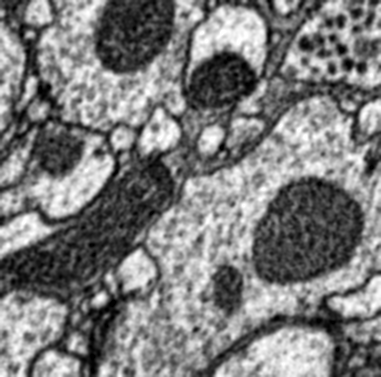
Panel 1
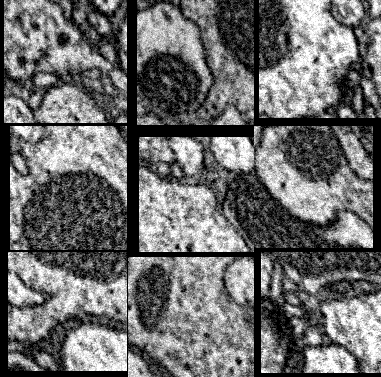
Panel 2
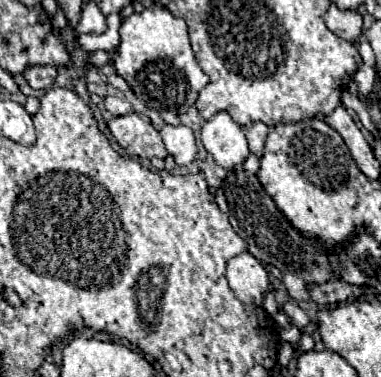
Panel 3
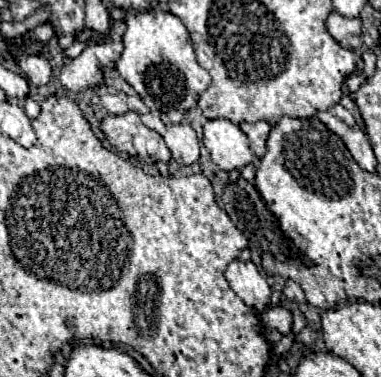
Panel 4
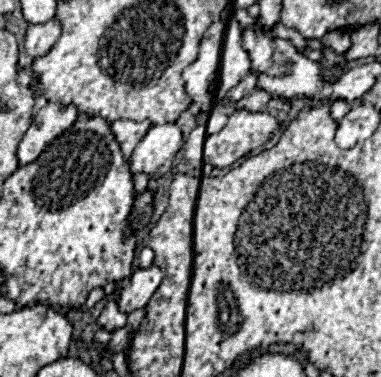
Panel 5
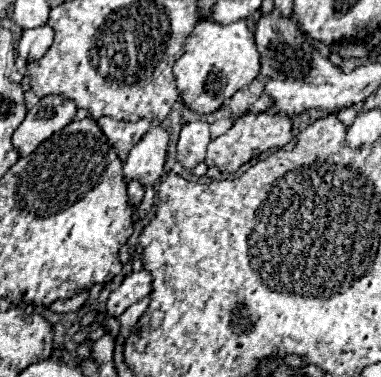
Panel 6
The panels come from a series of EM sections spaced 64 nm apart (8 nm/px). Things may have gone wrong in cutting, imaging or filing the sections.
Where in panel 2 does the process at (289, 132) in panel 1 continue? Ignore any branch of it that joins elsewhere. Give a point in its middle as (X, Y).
(105, 231)

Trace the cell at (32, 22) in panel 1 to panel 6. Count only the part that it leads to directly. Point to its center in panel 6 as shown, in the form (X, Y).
(33, 42)

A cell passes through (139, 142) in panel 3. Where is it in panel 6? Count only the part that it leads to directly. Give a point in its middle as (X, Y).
(255, 132)

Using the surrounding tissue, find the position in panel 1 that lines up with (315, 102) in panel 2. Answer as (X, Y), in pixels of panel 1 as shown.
(69, 110)

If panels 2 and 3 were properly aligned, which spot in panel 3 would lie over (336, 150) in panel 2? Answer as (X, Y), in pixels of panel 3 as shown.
(344, 154)

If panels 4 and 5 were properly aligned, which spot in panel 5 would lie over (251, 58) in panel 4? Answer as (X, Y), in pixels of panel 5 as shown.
(138, 59)

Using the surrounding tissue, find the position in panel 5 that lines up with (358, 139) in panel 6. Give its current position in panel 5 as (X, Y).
(349, 138)

